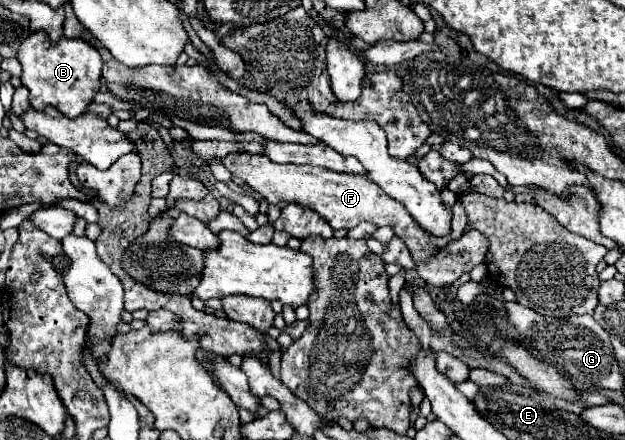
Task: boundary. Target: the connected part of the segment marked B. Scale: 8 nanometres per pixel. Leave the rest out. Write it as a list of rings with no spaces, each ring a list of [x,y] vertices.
[[[46,32],[30,34],[18,50],[18,62],[22,64],[22,84],[30,92],[30,102],[34,110],[44,110],[54,106],[66,118],[76,118],[86,112],[94,96],[100,90],[102,78],[102,58],[94,46],[84,40],[62,38],[56,46],[50,42]]]

